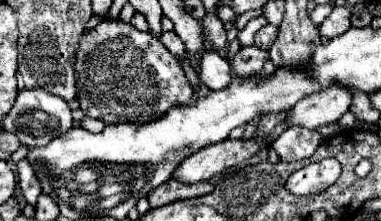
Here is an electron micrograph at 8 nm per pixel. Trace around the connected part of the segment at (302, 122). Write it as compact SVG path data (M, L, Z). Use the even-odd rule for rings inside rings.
M338 84L330 86L326 92L316 92L300 100L294 108L290 108L286 116L286 124L318 130L320 126L334 124L342 118L342 114L350 108L352 92Z

